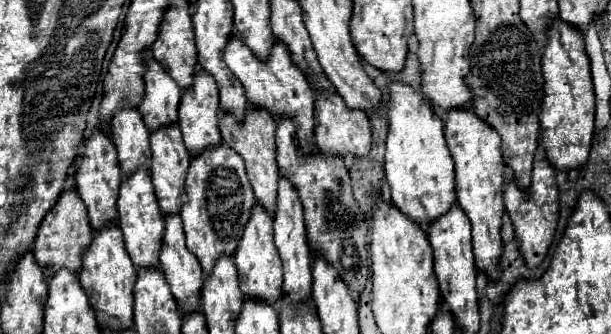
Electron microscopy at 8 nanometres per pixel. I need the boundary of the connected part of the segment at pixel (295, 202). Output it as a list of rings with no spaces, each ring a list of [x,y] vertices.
[[[278,177],[278,201],[276,201],[276,217],[274,217],[274,243],[280,253],[282,265],[284,265],[284,291],[292,299],[306,299],[312,293],[312,275],[310,275],[310,263],[312,253],[306,239],[306,227],[304,227],[304,211],[300,205],[300,197],[296,193],[296,187],[290,183],[288,177]]]

